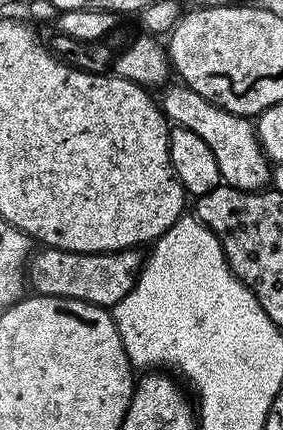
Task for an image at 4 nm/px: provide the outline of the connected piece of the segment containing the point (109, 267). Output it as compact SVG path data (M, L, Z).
M54 247L37 250L32 252L27 263L27 283L36 294L87 301L106 309L112 309L119 301L123 301L123 297L127 297L143 262L142 252L136 247L103 253L75 253Z

